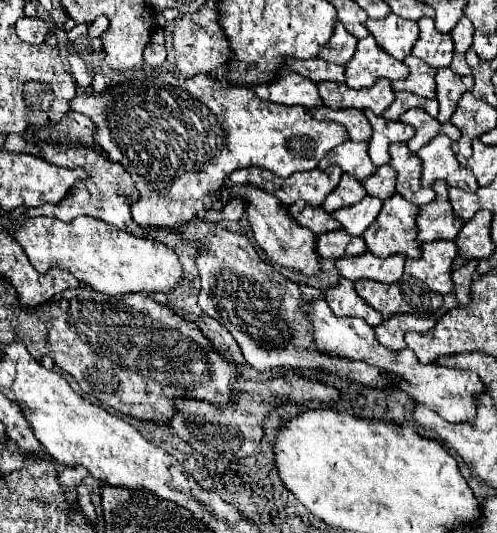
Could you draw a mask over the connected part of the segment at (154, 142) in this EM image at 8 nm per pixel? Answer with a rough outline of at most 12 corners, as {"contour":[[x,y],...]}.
{"contour":[[212,76],[132,80],[72,110],[176,230],[238,168],[288,178],[348,140]]}

